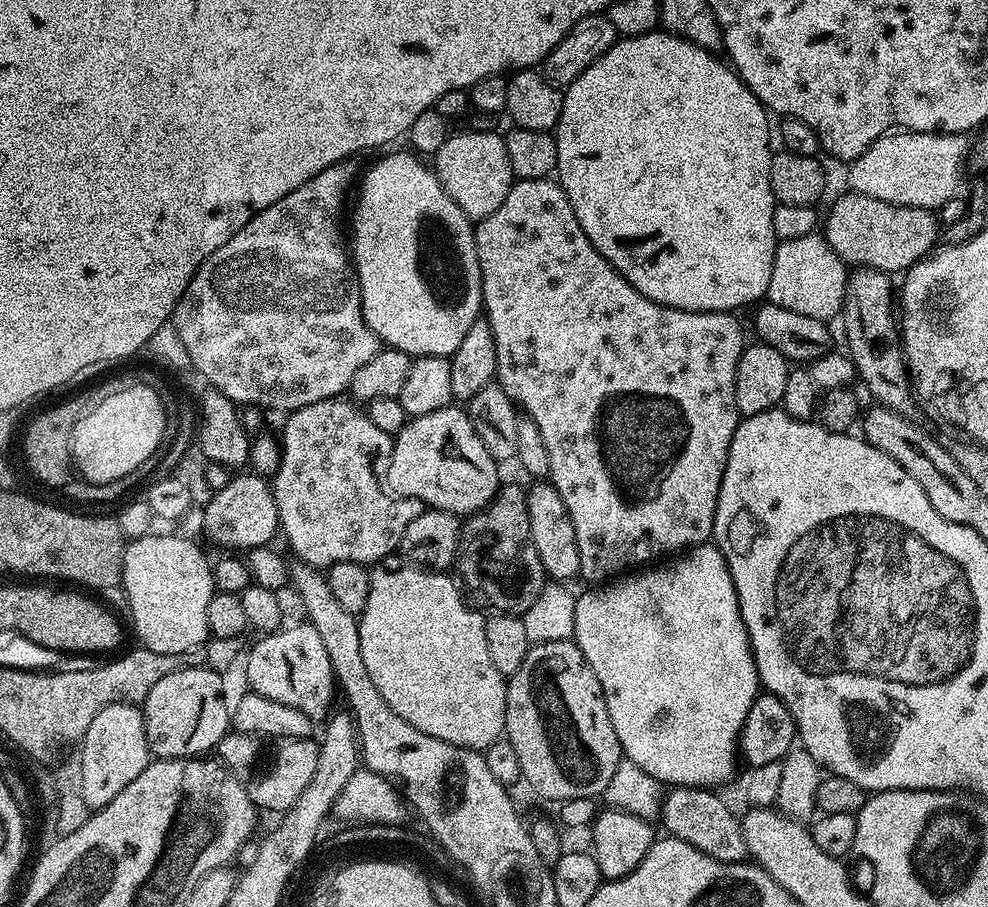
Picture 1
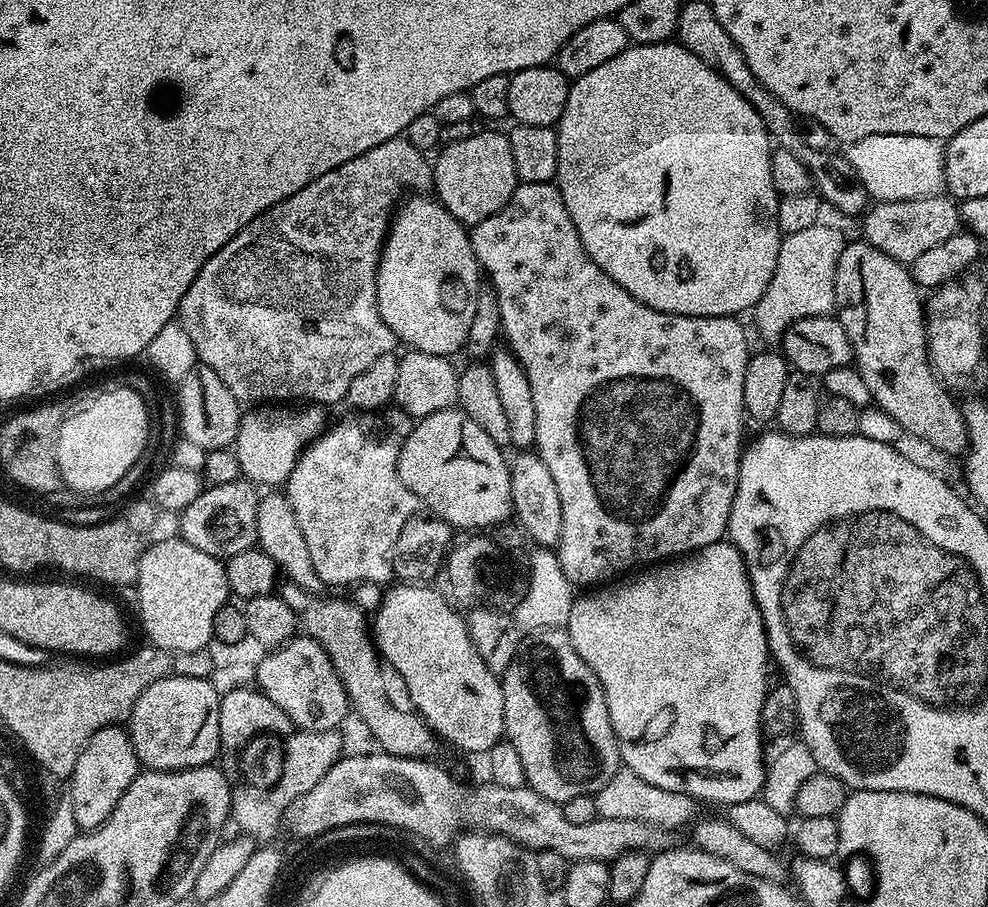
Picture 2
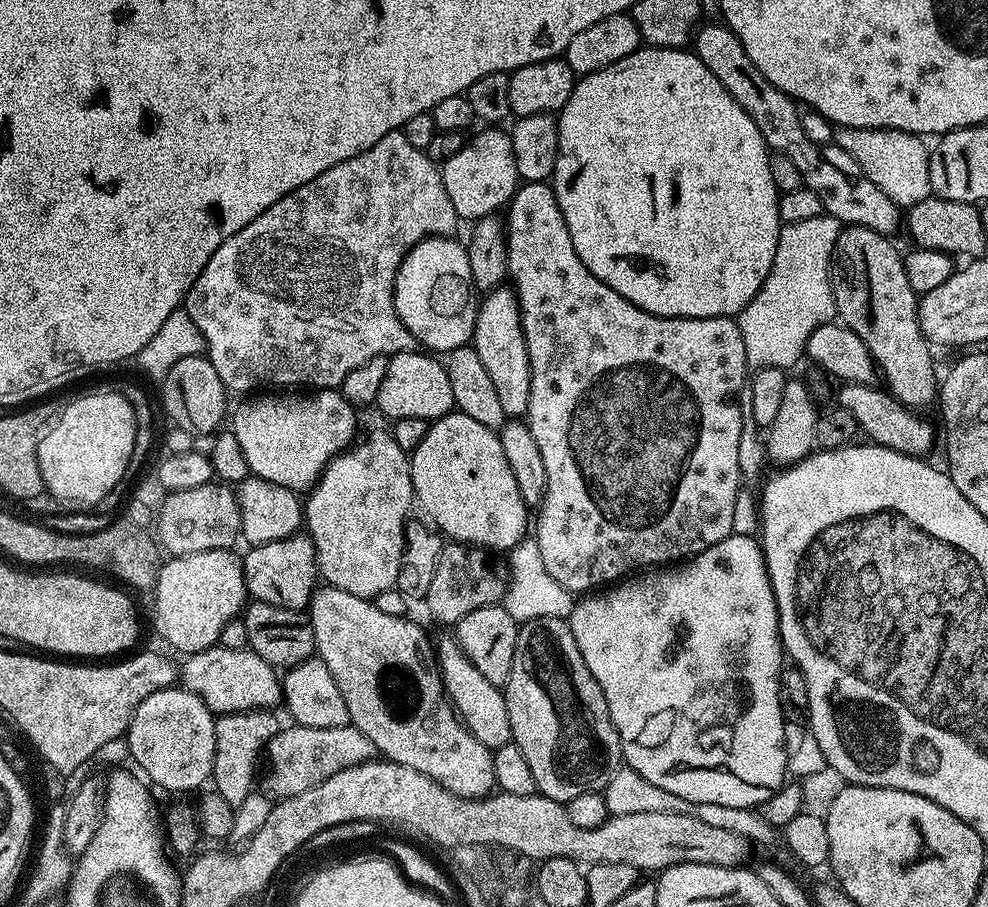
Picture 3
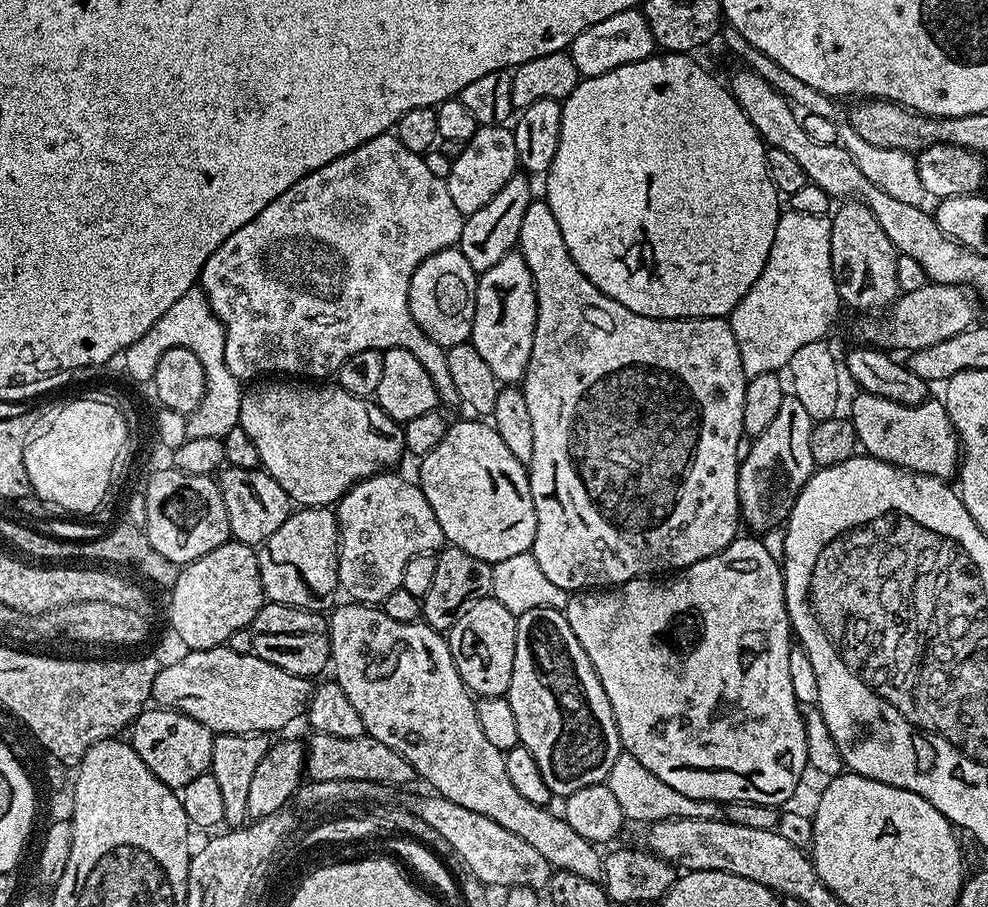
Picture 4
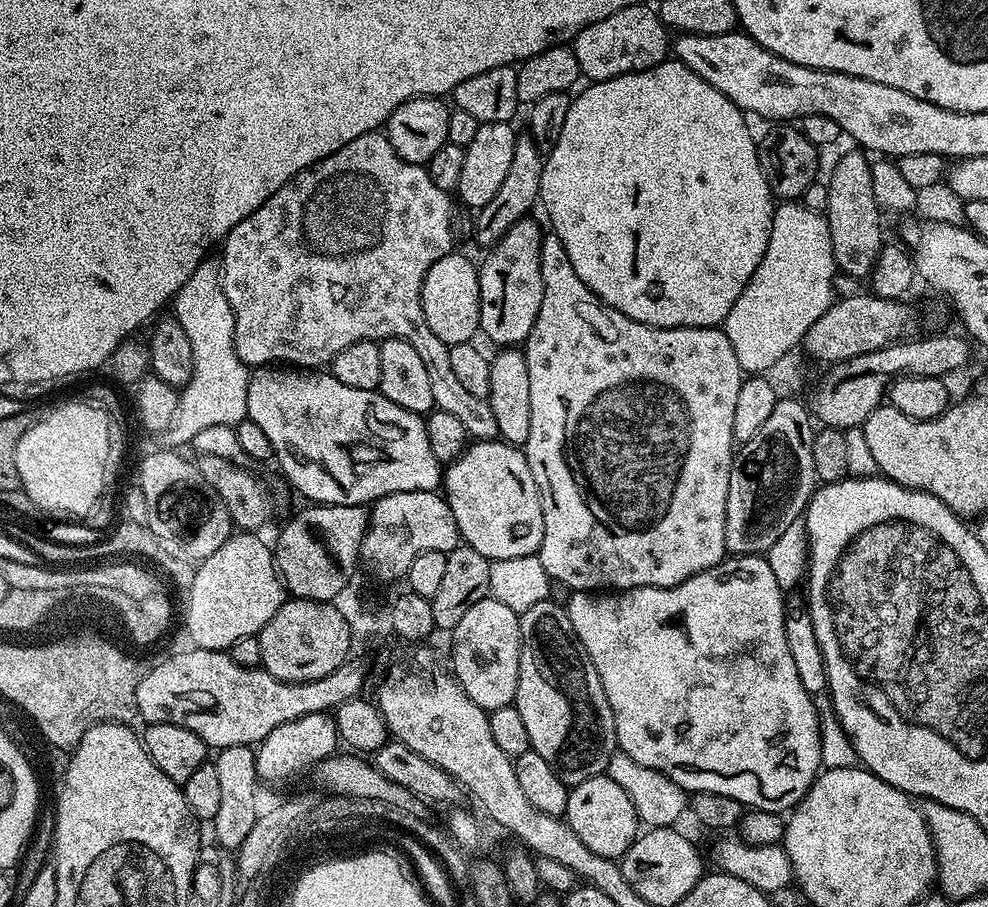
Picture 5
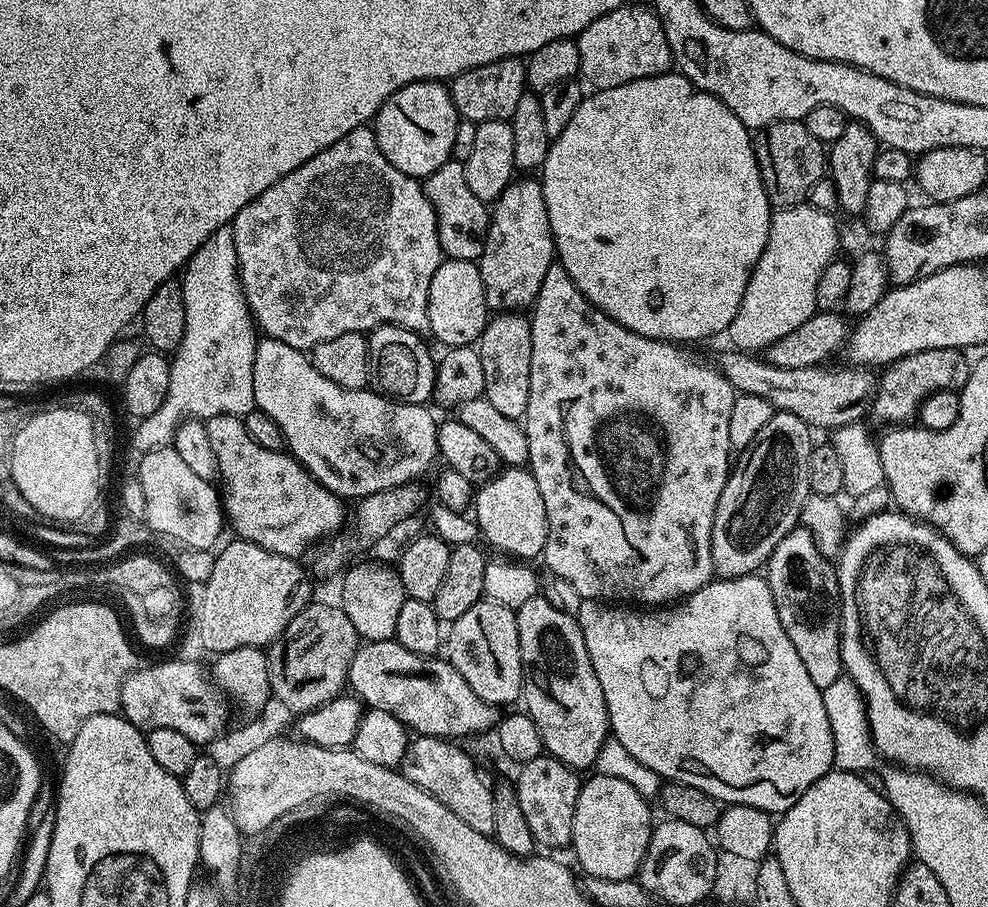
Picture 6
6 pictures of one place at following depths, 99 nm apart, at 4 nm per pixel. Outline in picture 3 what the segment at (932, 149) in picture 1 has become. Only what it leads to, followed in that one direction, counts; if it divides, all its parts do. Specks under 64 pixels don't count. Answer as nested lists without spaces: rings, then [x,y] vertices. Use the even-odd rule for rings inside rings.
[[[836,128],[834,143],[846,150],[846,154],[862,166],[862,174],[866,174],[866,178],[870,178],[870,182],[874,182],[874,186],[878,186],[878,190],[899,204],[901,209],[907,210],[932,195],[929,149],[925,141],[912,132],[893,128]]]

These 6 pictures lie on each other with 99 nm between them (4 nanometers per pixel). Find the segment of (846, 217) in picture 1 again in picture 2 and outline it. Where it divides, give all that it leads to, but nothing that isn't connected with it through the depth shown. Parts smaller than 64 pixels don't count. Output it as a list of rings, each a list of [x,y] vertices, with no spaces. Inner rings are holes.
[[[948,194],[898,202],[881,200],[873,203],[863,213],[863,220],[864,243],[882,250],[882,254],[890,254],[890,258],[905,266],[914,263],[923,252],[930,250],[930,246],[939,246],[940,243],[946,242],[946,238],[955,236],[962,228],[960,204]]]

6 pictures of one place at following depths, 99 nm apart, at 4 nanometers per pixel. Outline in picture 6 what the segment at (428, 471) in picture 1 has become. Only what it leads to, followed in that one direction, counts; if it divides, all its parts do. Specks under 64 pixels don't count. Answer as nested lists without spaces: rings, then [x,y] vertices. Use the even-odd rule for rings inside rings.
[[[508,466],[497,472],[492,479],[483,481],[474,492],[474,519],[479,535],[485,536],[500,552],[509,552],[512,556],[539,557],[544,551],[548,533],[546,506],[542,506],[542,494],[538,490],[538,482],[534,482],[527,467]]]

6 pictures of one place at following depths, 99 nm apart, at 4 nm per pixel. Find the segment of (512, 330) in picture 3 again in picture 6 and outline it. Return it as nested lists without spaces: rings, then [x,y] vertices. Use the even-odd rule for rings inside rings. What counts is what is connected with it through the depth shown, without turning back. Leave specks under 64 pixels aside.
[[[536,178],[513,179],[490,208],[488,233],[478,263],[486,302],[496,314],[531,309],[546,270],[557,259],[550,214],[546,214],[544,185],[539,179],[532,179]]]

